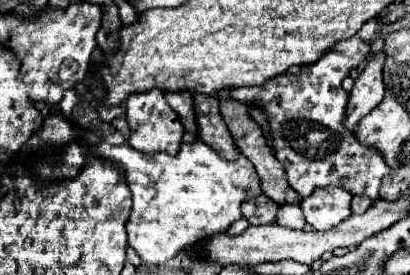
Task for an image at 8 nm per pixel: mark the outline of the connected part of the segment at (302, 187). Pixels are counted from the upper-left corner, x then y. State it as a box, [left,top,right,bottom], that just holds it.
[233,35,391,201]

